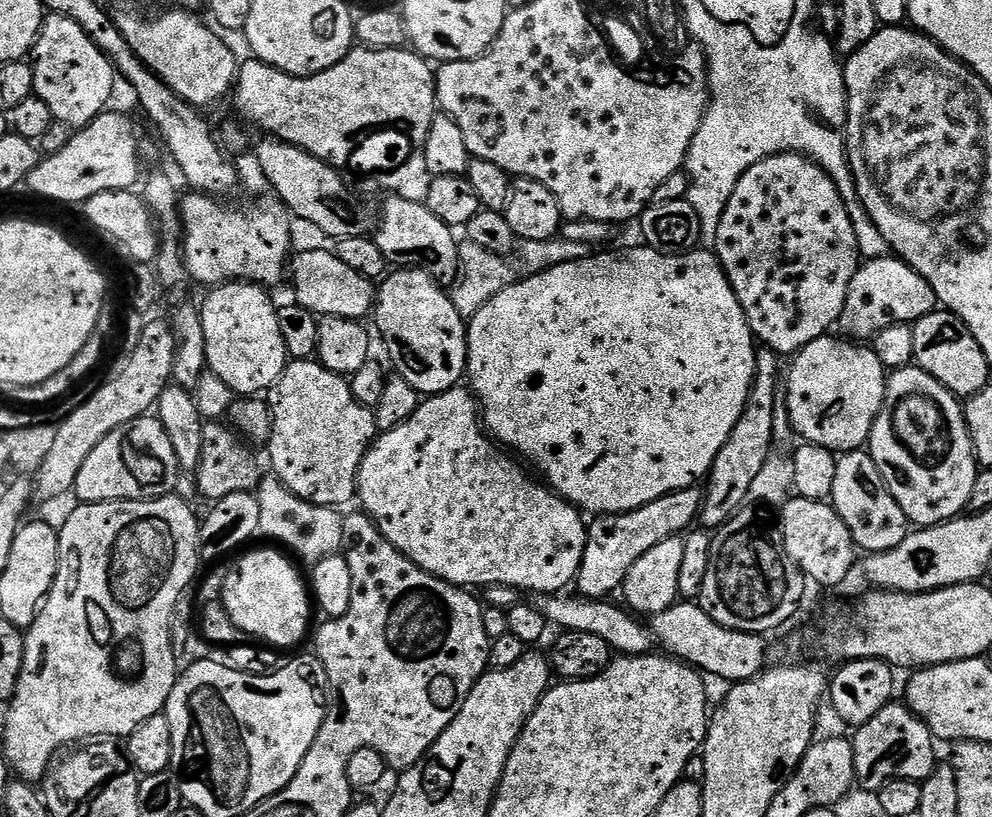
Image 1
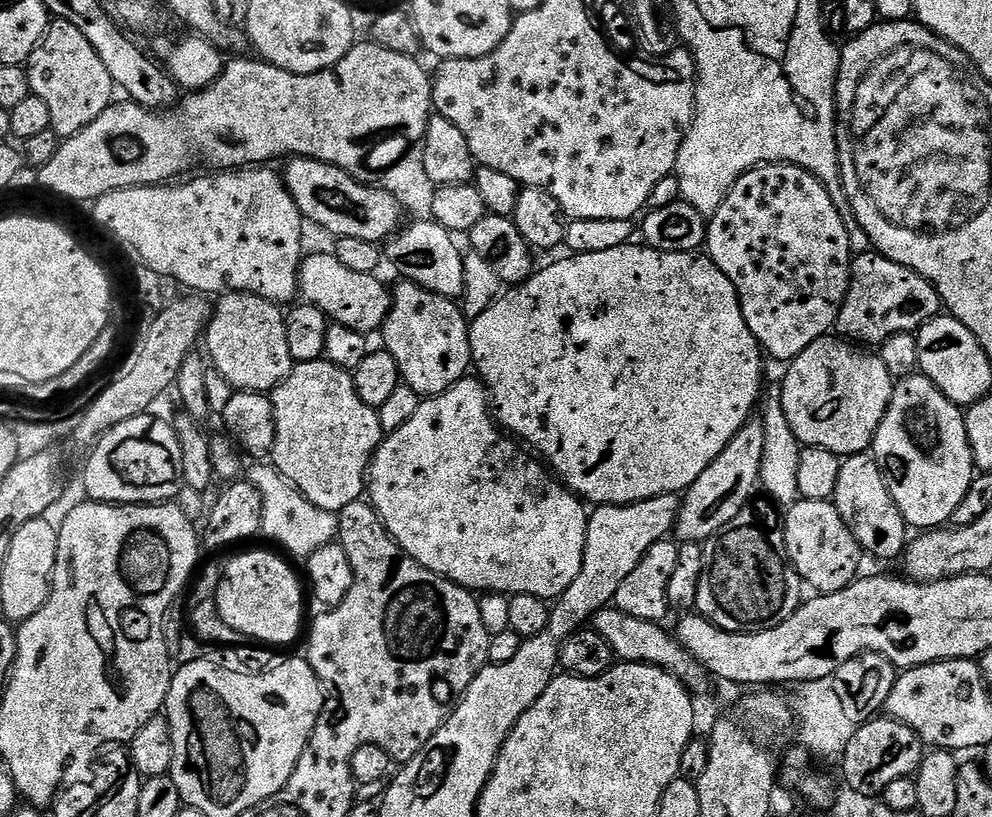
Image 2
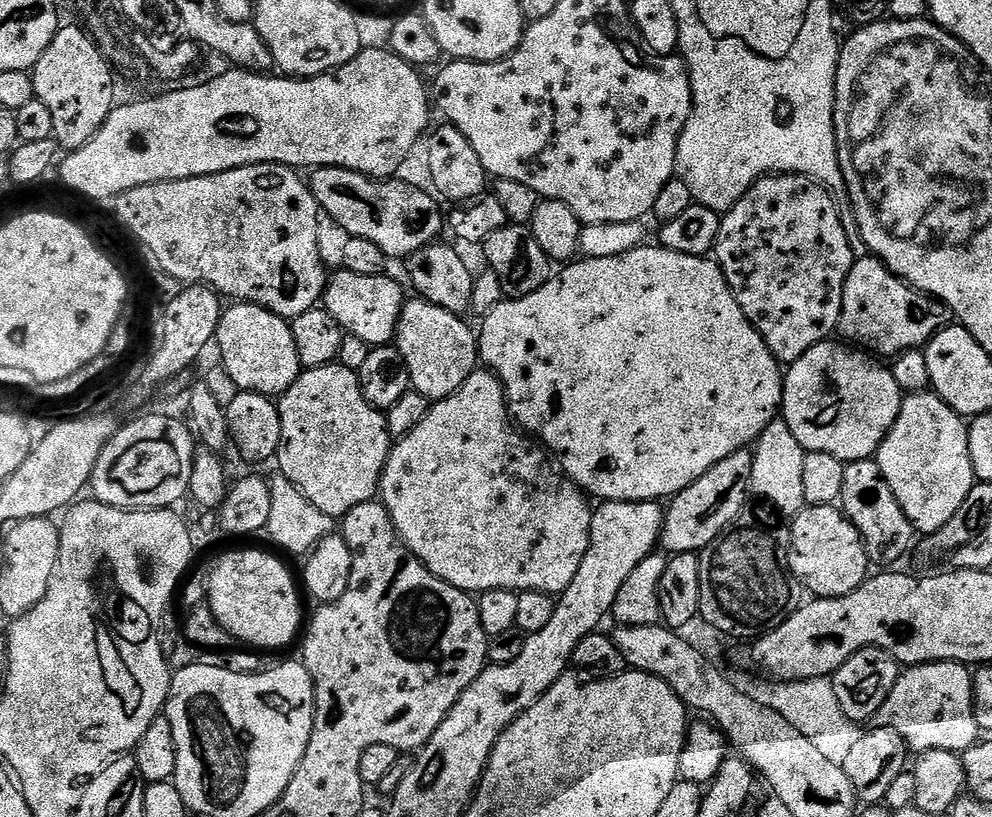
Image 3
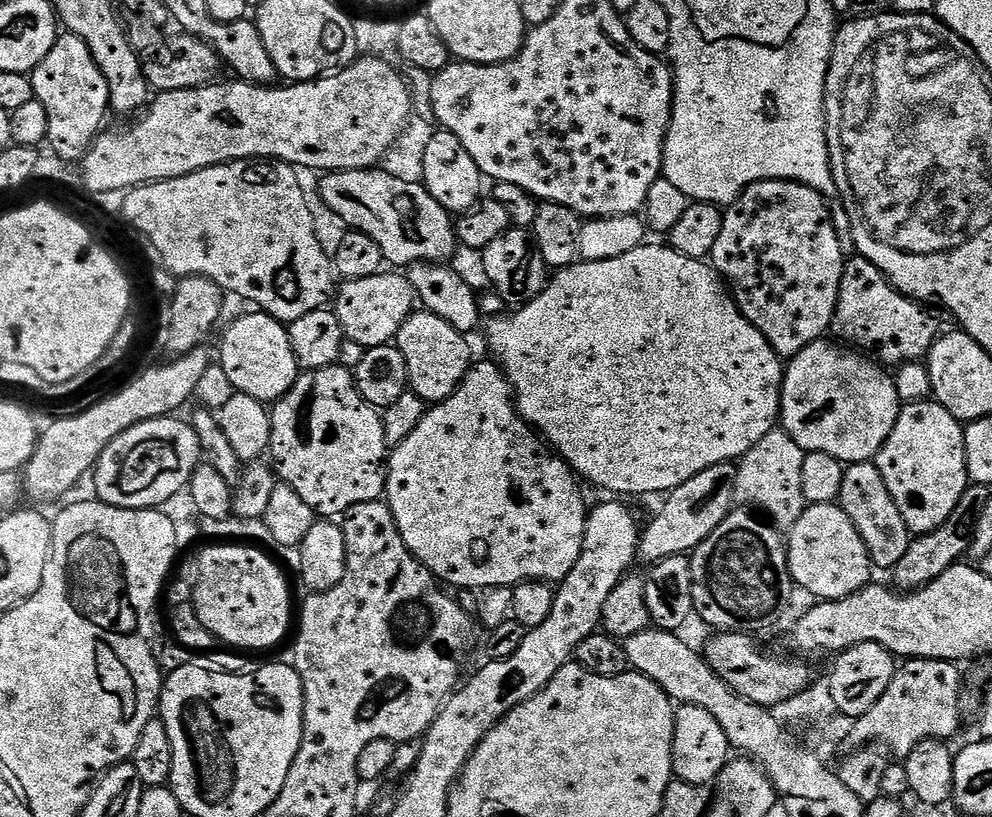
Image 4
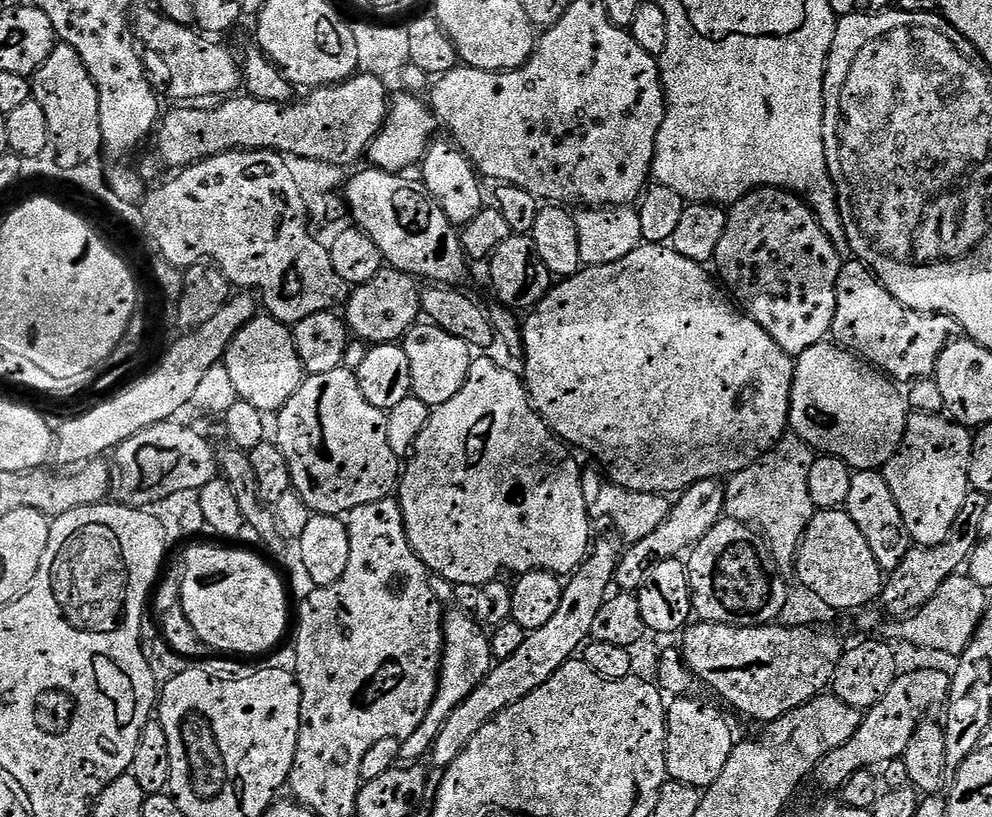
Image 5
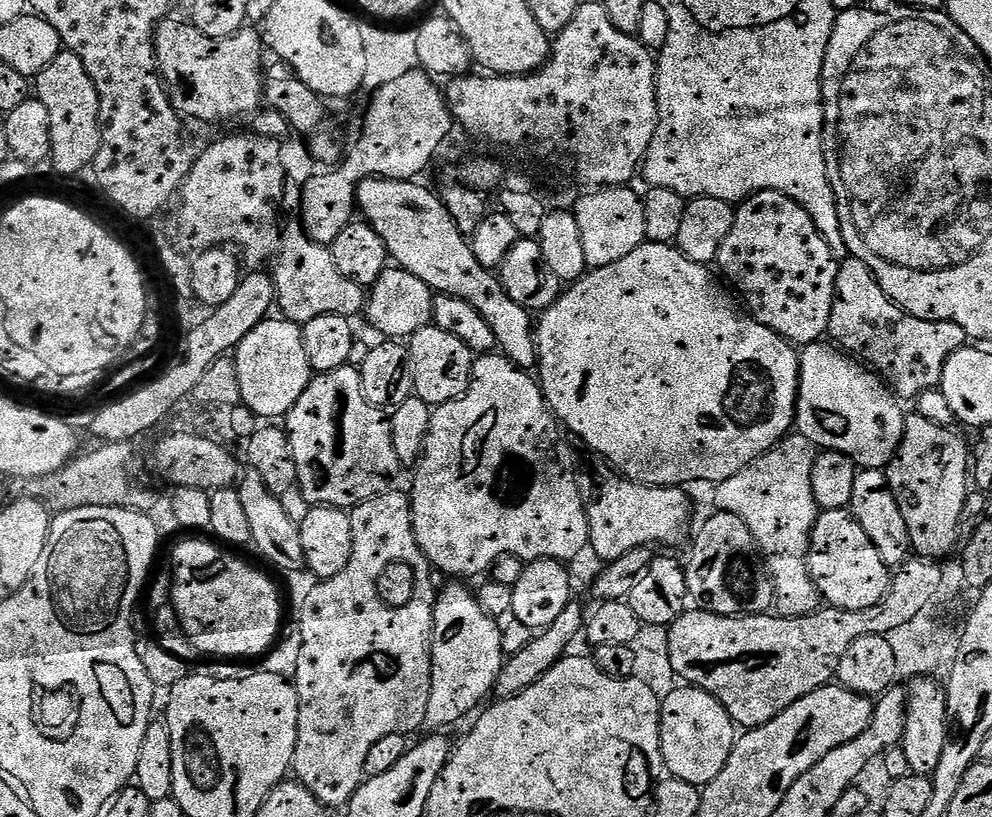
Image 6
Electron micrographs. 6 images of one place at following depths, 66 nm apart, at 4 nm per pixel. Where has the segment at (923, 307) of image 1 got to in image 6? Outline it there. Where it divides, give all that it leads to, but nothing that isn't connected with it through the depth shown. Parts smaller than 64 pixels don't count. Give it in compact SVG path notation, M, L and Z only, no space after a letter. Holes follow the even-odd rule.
M855 258L843 261L838 270L836 301L832 307L832 317L828 323L831 339L849 356L871 368L897 397L904 402L915 401L924 392L939 389L944 367L952 354L969 343L970 337L954 322L938 322L914 318L904 312L882 290L877 273L866 266L866 262Z

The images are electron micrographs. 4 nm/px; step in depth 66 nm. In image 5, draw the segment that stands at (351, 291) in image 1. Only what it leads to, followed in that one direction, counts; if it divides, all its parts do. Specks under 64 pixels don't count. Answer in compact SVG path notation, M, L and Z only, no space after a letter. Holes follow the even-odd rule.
M395 270L382 271L370 282L359 285L346 302L346 323L351 335L355 339L357 336L360 340L368 340L369 345L403 341L422 316L419 286L417 277Z

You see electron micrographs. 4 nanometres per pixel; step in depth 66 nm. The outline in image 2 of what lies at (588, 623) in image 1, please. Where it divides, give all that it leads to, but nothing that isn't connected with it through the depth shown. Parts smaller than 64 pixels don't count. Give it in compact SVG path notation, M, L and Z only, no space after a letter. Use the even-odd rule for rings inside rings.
M609 606L602 609L601 612L597 612L590 621L591 631L606 638L606 642L610 642L617 661L626 664L658 666L662 670L674 674L674 678L683 682L689 692L693 694L707 693L710 688L710 686L708 687L708 683L710 683L708 672L694 658L694 654L690 654L690 650L686 650L686 646L682 646L682 642L676 639L669 629L667 632L664 627L663 623L654 620L634 618L630 614L618 610L615 606Z

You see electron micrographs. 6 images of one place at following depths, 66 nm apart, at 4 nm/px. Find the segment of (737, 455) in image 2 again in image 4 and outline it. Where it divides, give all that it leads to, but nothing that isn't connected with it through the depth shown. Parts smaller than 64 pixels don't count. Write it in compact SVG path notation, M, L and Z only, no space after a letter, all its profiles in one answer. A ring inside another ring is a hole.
M729 462L727 464L715 464L702 474L690 478L690 482L682 482L667 497L668 500L660 508L660 513L649 522L648 528L643 529L640 538L640 550L638 553L639 563L645 566L661 564L671 556L688 556L695 552L696 548L733 511L737 503L736 498L736 470L737 465Z

